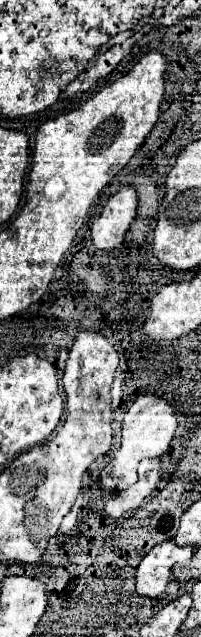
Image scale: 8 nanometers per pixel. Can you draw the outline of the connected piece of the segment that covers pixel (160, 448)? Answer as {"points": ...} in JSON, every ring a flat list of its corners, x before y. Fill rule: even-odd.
{"points":[[139,396,123,420,123,436,121,436,121,448,113,456,113,460,103,468,101,472,101,488,105,492,123,492,131,484,137,482,137,464,143,458,159,458,167,452,173,432,177,428,175,410,169,406,167,400,159,396]]}

